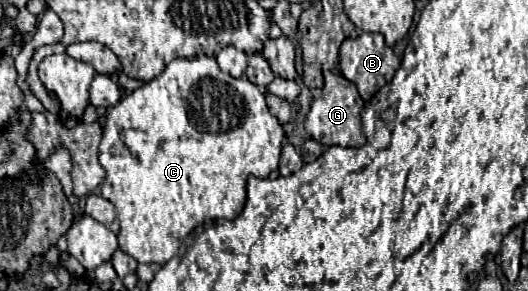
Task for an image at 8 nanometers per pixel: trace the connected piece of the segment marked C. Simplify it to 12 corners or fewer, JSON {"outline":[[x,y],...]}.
{"outline":[[215,57],[107,113],[121,251],[163,265],[241,213],[285,131]]}

